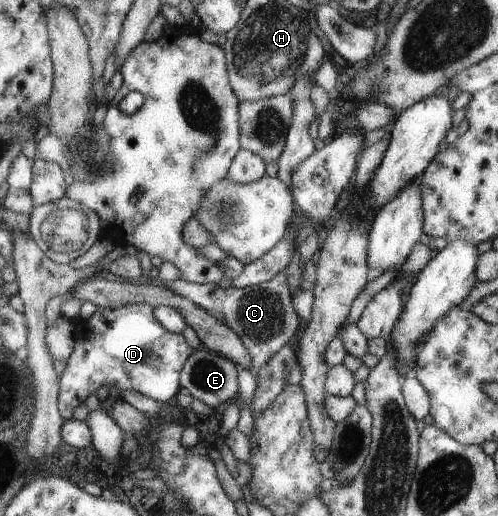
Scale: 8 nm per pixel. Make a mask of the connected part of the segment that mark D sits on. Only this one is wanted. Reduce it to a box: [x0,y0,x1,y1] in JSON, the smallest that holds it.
[57,304,195,420]

